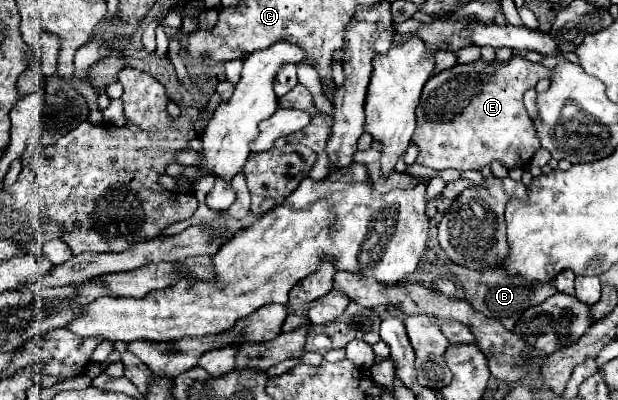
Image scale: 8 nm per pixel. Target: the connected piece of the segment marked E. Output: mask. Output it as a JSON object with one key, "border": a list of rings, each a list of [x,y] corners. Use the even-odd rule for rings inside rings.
{"border":[[[514,52],[508,62],[486,62],[484,58],[470,62],[470,64],[456,64],[454,68],[448,68],[444,72],[434,74],[422,92],[420,108],[416,108],[418,126],[412,136],[416,142],[420,154],[418,164],[430,166],[434,170],[482,170],[484,166],[490,166],[494,160],[498,160],[508,170],[518,166],[526,168],[532,160],[534,152],[540,148],[540,138],[536,134],[536,128],[522,104],[522,96],[526,90],[534,88],[538,80],[552,78],[554,70],[546,68],[536,62],[528,62],[522,54]]]}

